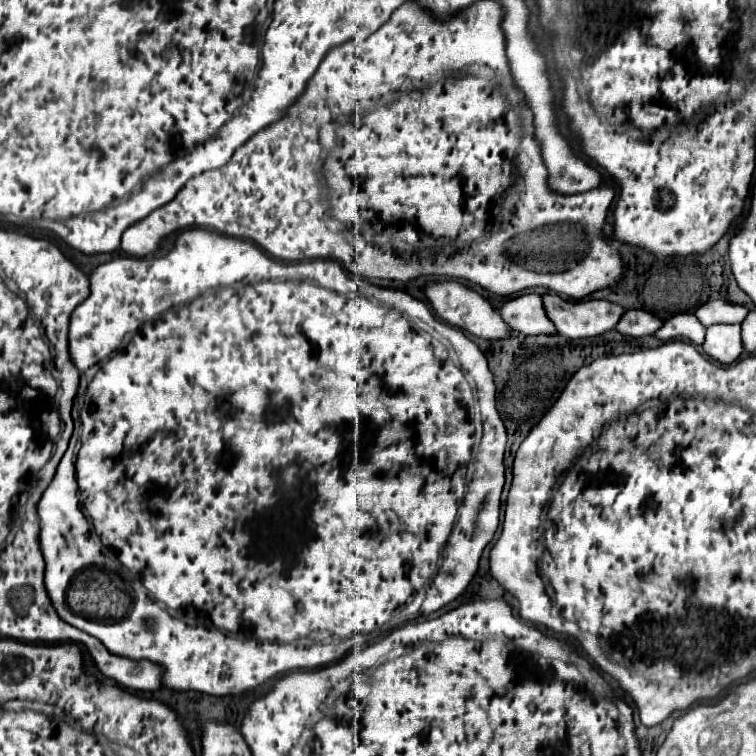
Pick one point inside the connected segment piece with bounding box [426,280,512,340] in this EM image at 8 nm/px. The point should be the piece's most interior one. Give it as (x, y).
(459, 305)

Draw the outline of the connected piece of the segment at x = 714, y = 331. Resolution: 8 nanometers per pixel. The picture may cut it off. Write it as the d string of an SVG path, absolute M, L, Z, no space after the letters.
M718 324L706 328L706 340L704 340L704 352L714 358L716 362L728 366L740 358L744 352L742 348L742 328L736 324Z

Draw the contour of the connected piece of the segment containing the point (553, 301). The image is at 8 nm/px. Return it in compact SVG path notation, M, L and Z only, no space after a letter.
M546 294L542 298L546 302L546 314L550 314L558 332L572 340L600 336L614 330L626 312L622 306L608 300L572 302L560 298L558 294Z

